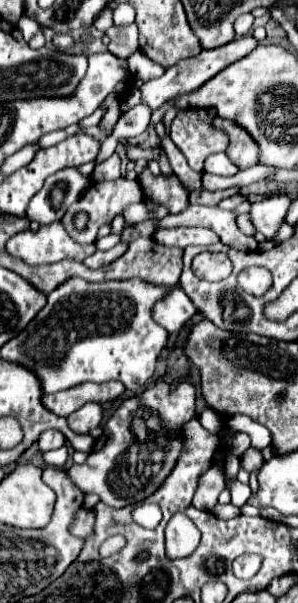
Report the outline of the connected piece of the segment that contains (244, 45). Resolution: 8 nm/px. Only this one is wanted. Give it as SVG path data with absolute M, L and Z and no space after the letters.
M245 35L245 37L239 37L223 47L217 47L217 49L205 49L201 51L199 55L195 57L187 57L179 63L175 63L173 67L169 67L165 71L165 75L161 75L159 79L153 79L153 81L147 81L143 87L141 87L141 93L143 93L143 103L147 103L151 109L159 109L165 101L169 101L171 97L183 93L183 91L193 91L195 87L199 87L199 83L211 79L213 75L217 75L217 71L223 71L223 67L227 67L229 63L235 63L239 59L243 59L245 55L249 55L255 47L257 47L257 39L253 35Z

